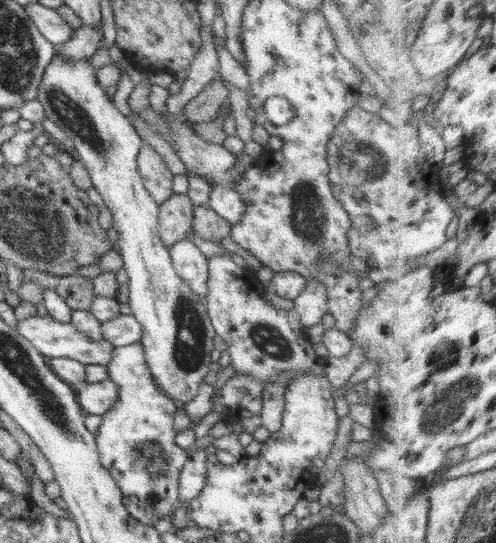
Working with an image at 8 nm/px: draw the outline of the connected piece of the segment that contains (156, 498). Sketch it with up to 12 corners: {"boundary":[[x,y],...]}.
{"boundary":[[141,341],[114,346],[95,435],[124,507],[173,514],[189,456]]}

